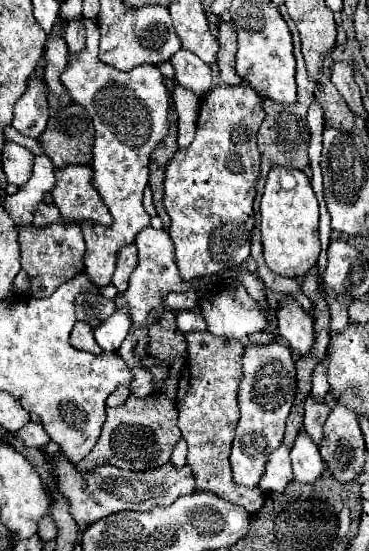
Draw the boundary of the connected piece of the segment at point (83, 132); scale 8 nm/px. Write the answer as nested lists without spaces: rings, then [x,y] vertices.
[[[74,103],[66,109],[58,109],[48,119],[46,131],[40,135],[40,143],[44,147],[44,153],[52,159],[56,169],[68,167],[68,165],[92,165],[92,145],[94,145],[94,127],[88,111]]]

